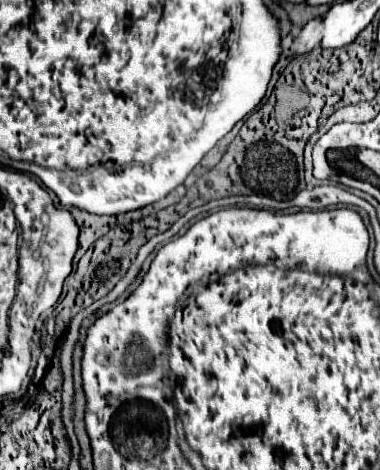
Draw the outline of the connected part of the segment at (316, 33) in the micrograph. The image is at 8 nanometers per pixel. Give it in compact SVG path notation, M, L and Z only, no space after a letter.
M318 16L318 18L310 20L310 22L304 26L300 38L298 38L298 40L294 42L294 46L292 46L294 54L310 52L310 50L314 50L314 48L320 44L320 40L322 40L322 28L324 28L322 18L324 18L324 16Z

